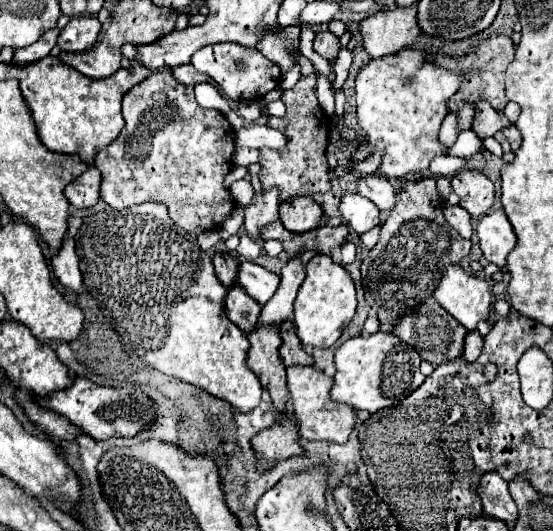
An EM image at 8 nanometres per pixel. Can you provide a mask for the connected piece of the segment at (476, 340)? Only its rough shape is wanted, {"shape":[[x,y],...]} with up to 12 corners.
{"shape":[[468,332],[464,360],[474,362],[482,352],[480,332]]}

